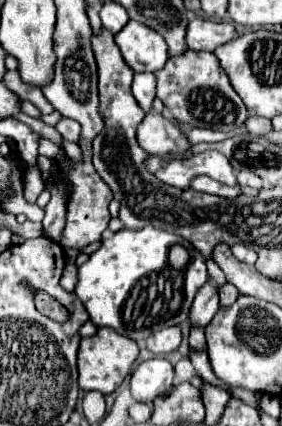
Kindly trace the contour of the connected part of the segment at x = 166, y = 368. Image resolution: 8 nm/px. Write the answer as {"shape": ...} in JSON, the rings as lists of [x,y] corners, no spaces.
{"shape":[[[164,357],[142,361],[130,377],[130,391],[136,401],[150,403],[172,387],[172,363]]]}

